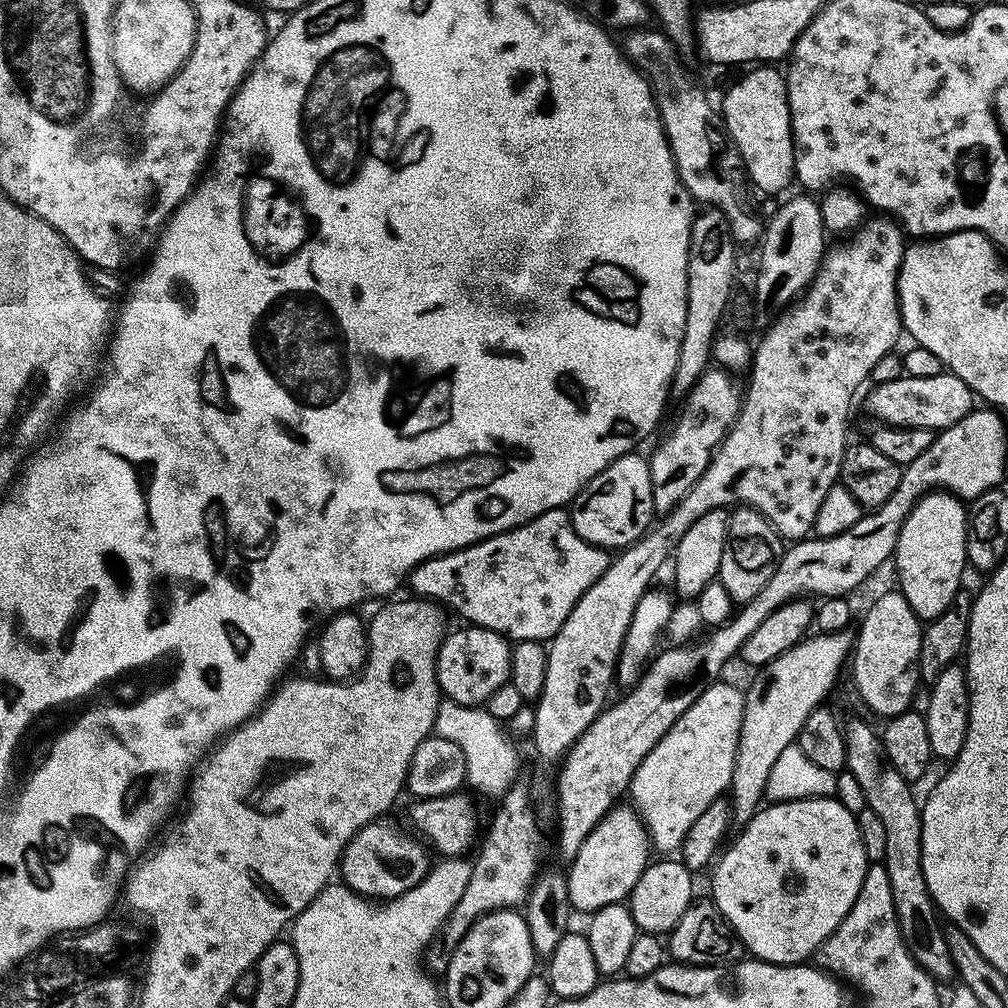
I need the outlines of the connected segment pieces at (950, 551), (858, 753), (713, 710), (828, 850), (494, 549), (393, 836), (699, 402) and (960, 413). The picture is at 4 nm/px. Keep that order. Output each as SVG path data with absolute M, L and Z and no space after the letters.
M939 490L921 496L910 510L906 522L900 531L900 537L896 543L894 553L894 565L896 564L896 576L900 579L898 590L910 602L914 614L921 621L937 620L945 610L954 602L954 598L962 591L960 579L964 576L966 569L966 534L968 533L968 513L965 501L960 497L952 495L951 492Z
M864 720L847 721L846 739L848 742L848 762L846 772L862 788L865 802L878 818L882 818L882 827L886 830L886 854L883 858L884 869L890 878L890 891L894 894L894 906L902 938L910 954L932 975L937 982L953 979L956 968L951 960L944 928L940 924L938 909L932 903L932 895L926 886L922 874L922 822L920 821L921 805L918 796L912 793L913 785L898 774L888 763L883 751L878 732Z
M713 682L701 692L694 706L690 706L690 710L686 710L686 714L682 714L682 718L678 718L678 722L670 726L670 730L658 742L658 746L654 746L654 750L650 750L646 758L642 758L632 779L631 803L635 811L639 812L640 819L644 821L644 827L648 829L651 847L655 851L657 848L660 854L675 853L684 841L684 835L690 830L690 826L694 826L694 822L697 821L698 814L702 814L702 810L706 810L710 802L725 795L732 783L732 771L744 717L744 692L732 684L724 683Z
M784 798L761 807L739 831L740 837L719 853L711 869L712 903L724 913L729 928L743 944L749 957L771 964L803 964L811 961L822 942L834 934L842 918L846 918L854 906L866 878L870 861L862 846L858 816L836 798Z
M552 508L549 512L543 512L541 516L535 516L527 524L521 524L518 528L510 528L506 532L500 532L496 536L489 536L486 540L479 540L476 544L472 544L468 548L457 548L455 552L445 552L443 556L434 556L431 560L424 560L413 568L410 573L410 584L412 580L412 588L417 597L431 600L445 609L453 608L460 616L465 616L465 621L471 622L473 625L489 628L492 632L499 632L501 636L509 641L517 640L538 640L541 642L551 641L556 635L556 631L562 626L562 622L570 614L570 610L574 610L574 606L582 598L582 594L586 594L586 590L590 590L590 586L594 586L594 582L598 582L598 578L602 578L602 574L608 568L610 556L605 549L598 547L583 540L581 536L574 530L571 515L564 508Z
M388 819L372 820L362 826L362 830L358 830L344 847L338 865L338 876L344 887L352 889L358 896L379 898L384 902L396 899L425 880L434 864L434 860L428 857L429 845L423 839Z
M707 369L696 380L695 386L685 393L684 406L679 412L670 434L663 440L653 456L649 457L651 470L651 498L653 513L660 518L668 516L684 500L696 484L719 443L740 412L742 396L727 372Z
M943 370L936 377L899 376L894 382L882 382L871 389L868 396L868 408L877 416L877 421L893 428L931 428L943 430L958 422L966 413L973 411L974 393L971 388L962 382L962 378L953 376L951 372Z

